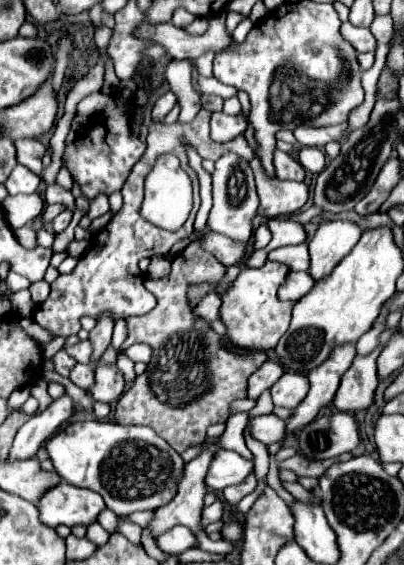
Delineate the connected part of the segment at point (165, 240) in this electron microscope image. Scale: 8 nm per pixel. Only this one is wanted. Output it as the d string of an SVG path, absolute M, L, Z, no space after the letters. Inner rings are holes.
M201 110L193 122L189 124L171 124L165 126L163 122L151 122L149 124L149 136L147 136L147 150L145 154L139 158L139 162L133 166L125 186L123 186L123 206L121 210L109 220L109 224L99 230L91 242L93 246L83 254L83 258L79 260L79 264L75 266L75 270L71 274L59 274L59 278L51 284L51 294L45 302L39 304L39 310L35 310L33 318L35 322L49 330L53 336L71 336L77 334L81 324L79 318L81 316L91 316L91 318L99 318L101 314L109 312L113 320L119 318L127 318L127 316L135 316L135 314L147 314L149 310L153 310L155 306L155 298L153 294L149 294L143 286L145 274L141 274L139 270L139 260L144 257L152 257L157 254L167 254L171 250L171 246L187 236L193 234L193 222L195 222L195 214L199 210L199 184L197 184L197 176L195 172L189 168L187 164L187 154L185 148L179 140L179 136L187 136L191 138L191 144L195 146L197 152L203 152L205 158L209 160L217 160L221 154L225 154L225 150L237 150L237 154L241 154L243 158L253 158L253 152L247 144L247 140L243 136L237 136L235 140L227 142L227 144L217 144L209 138L209 118L211 112L209 110ZM161 154L175 154L181 160L181 168L187 170L191 182L193 182L193 210L187 218L187 222L177 230L177 232L167 232L151 222L147 222L141 216L141 202L143 202L143 184L145 184L145 176L149 174L151 166L155 164L157 156Z

